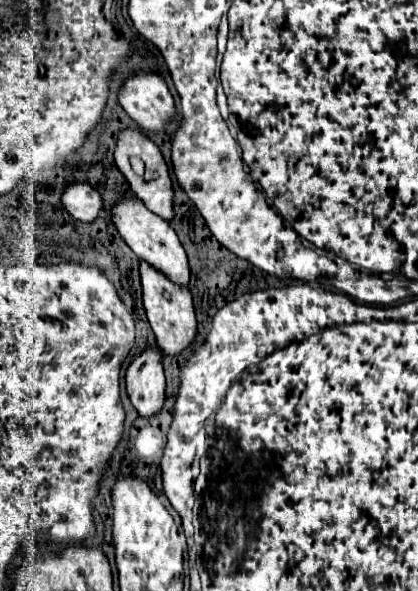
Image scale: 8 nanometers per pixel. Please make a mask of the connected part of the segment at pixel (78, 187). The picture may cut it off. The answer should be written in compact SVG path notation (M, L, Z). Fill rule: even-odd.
M87 182L67 184L61 194L61 204L75 220L81 222L95 220L103 208L101 194L95 188L91 188Z

